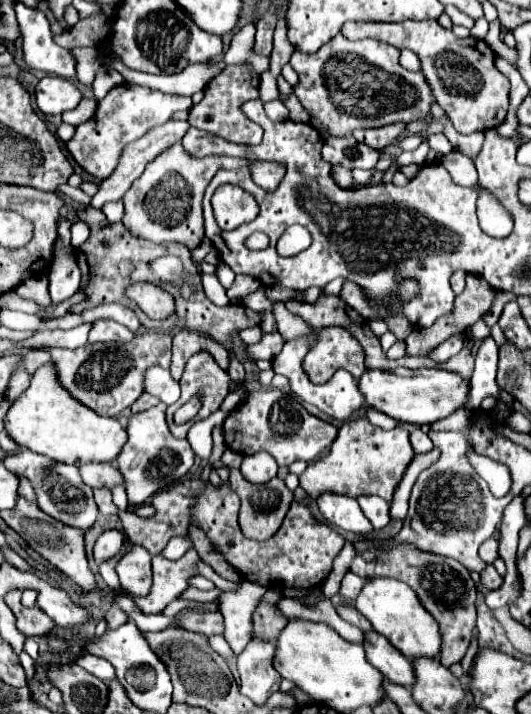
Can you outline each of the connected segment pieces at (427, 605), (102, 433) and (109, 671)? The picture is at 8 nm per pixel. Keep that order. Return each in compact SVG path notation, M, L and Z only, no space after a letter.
M391 544L389 550L383 550L377 560L367 562L361 558L355 558L351 564L351 572L359 576L389 576L397 578L405 584L409 584L415 592L423 608L437 620L441 630L441 664L451 666L455 662L461 662L461 658L467 652L469 640L475 630L475 598L477 590L469 576L469 570L447 556L439 556L433 552L425 552L413 544Z
M53 362L37 368L31 376L29 388L19 398L15 398L5 416L5 430L9 438L15 440L15 444L21 448L65 464L111 462L115 460L117 452L121 452L121 444L125 444L123 426L115 418L99 416L77 398L73 398L57 380Z
M79 654L77 658L73 658L73 664L81 666L83 670L87 670L89 674L93 674L101 680L113 680L115 678L113 666L107 660L101 660L101 658L91 656L91 654Z

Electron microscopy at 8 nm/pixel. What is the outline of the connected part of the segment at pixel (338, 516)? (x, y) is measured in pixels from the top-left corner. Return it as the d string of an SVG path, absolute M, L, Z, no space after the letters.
M325 492L317 498L317 506L319 506L321 514L337 528L343 528L343 530L349 530L349 532L355 532L355 534L373 532L373 526L363 516L355 498Z

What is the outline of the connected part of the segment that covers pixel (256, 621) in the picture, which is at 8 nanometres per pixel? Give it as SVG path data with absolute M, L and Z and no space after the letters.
M267 592L259 606L253 612L253 636L261 636L261 640L275 640L281 632L281 628L287 624L287 618L279 614L275 608L275 602L281 598L281 594Z

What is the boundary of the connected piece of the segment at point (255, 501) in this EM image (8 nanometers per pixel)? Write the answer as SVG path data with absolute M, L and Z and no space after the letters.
M231 470L229 474L229 486L233 492L237 492L237 496L241 498L241 506L243 506L243 512L245 514L239 514L239 525L241 530L247 538L253 538L253 540L267 540L271 538L279 528L281 528L281 522L289 510L289 502L293 500L293 492L287 490L287 486L283 484L283 480L279 478L273 478L265 484L249 484L239 470Z

